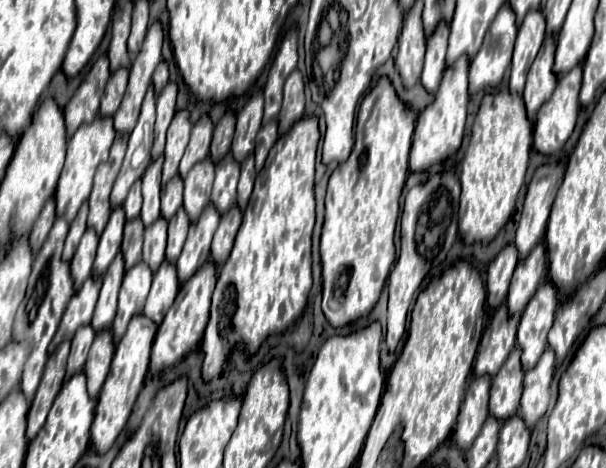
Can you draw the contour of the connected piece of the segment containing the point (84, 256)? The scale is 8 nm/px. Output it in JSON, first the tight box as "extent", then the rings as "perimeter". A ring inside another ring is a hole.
{"extent":[71,228,99,288],"perimeter":[[[87,228],[81,242],[79,242],[79,246],[77,246],[77,250],[75,250],[75,256],[71,260],[71,276],[73,276],[75,288],[79,288],[83,284],[83,280],[87,276],[91,276],[97,242],[99,242],[99,236],[95,234],[95,230]]]}

